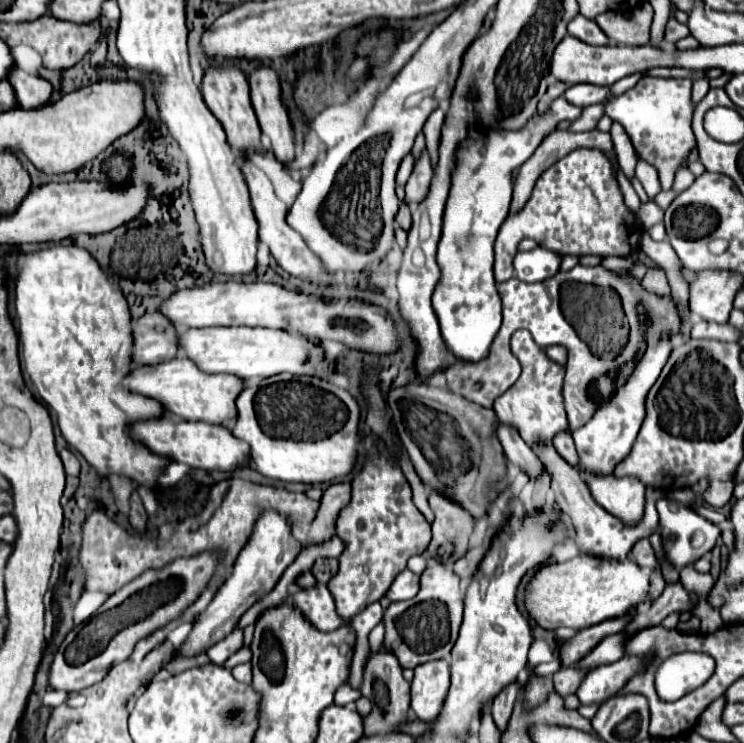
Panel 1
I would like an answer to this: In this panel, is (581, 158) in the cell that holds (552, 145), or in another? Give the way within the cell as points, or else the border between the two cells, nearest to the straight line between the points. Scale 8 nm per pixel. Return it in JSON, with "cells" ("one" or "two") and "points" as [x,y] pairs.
{"cells":"two","points":[[536,181],[546,169],[549,169],[556,161],[565,157],[574,149],[599,149],[608,156]]}

